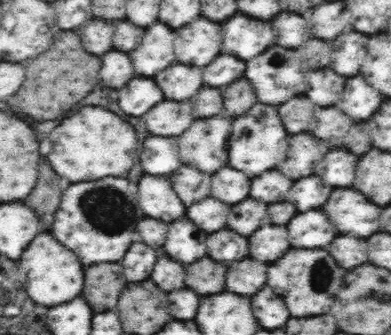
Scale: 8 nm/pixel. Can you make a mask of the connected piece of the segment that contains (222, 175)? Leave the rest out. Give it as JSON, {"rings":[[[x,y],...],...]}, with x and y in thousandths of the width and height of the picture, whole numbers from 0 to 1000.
{"rings":[[[570,499],[540,528],[545,588],[570,594],[581,606],[611,606],[637,582],[637,528],[621,510]]]}

